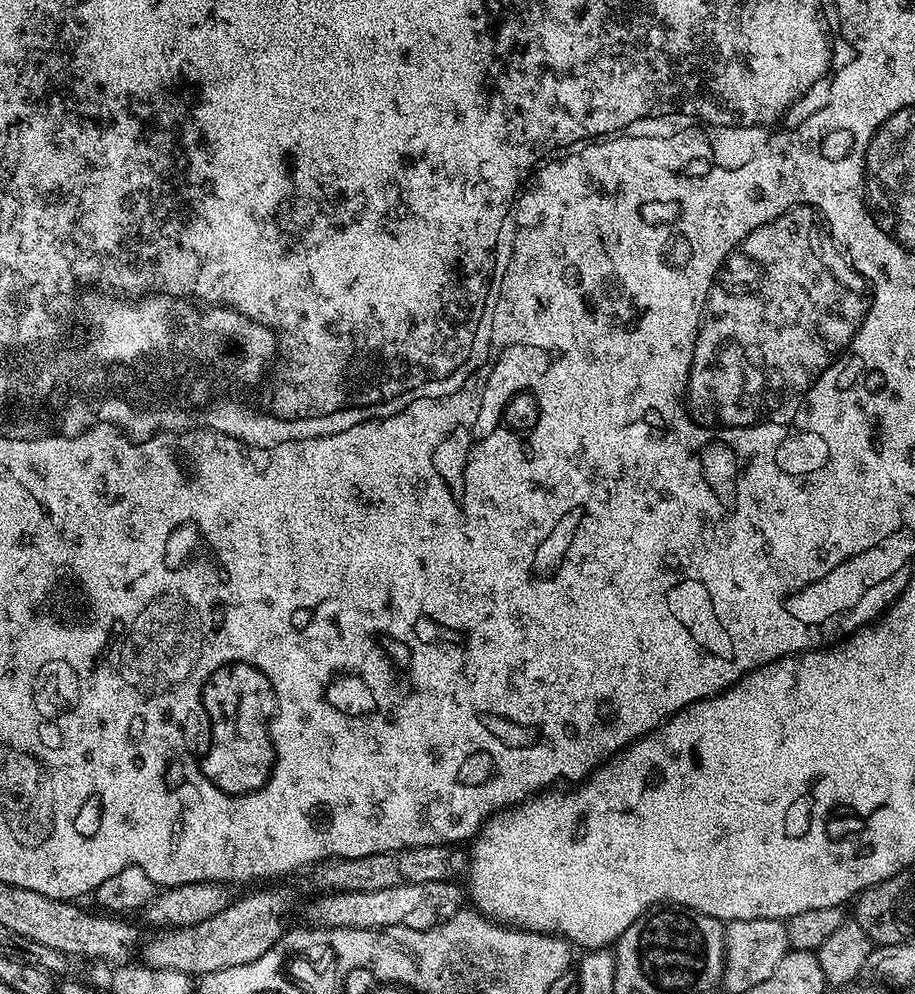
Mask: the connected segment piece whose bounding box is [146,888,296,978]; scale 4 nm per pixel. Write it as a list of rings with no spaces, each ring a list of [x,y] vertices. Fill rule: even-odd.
[[[276,888],[273,892],[252,892],[249,896],[233,899],[214,918],[206,922],[174,926],[160,930],[149,942],[150,954],[146,959],[149,968],[176,968],[194,978],[226,967],[243,966],[262,958],[289,931],[288,919],[296,908],[296,896]]]

